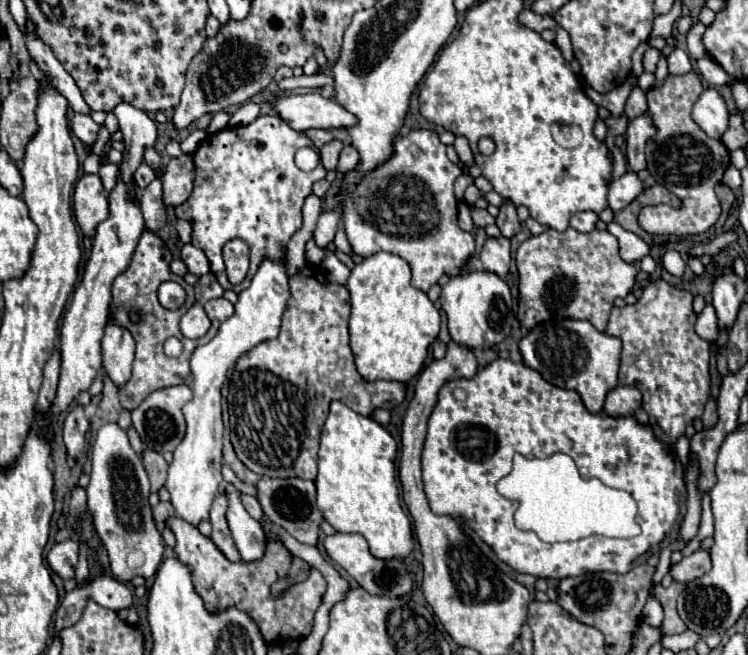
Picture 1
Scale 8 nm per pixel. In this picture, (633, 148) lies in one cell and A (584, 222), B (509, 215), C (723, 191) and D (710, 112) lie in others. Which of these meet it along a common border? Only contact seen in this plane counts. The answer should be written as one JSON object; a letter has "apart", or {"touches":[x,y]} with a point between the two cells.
{"A":"apart","B":"apart","C":"apart","D":"apart"}

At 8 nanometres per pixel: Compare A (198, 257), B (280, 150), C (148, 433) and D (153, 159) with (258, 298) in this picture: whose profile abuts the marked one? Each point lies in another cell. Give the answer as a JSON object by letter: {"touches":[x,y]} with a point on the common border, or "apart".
{"A":"apart","B":{"touches":[258,269]},"C":{"touches":[184,418]},"D":"apart"}

